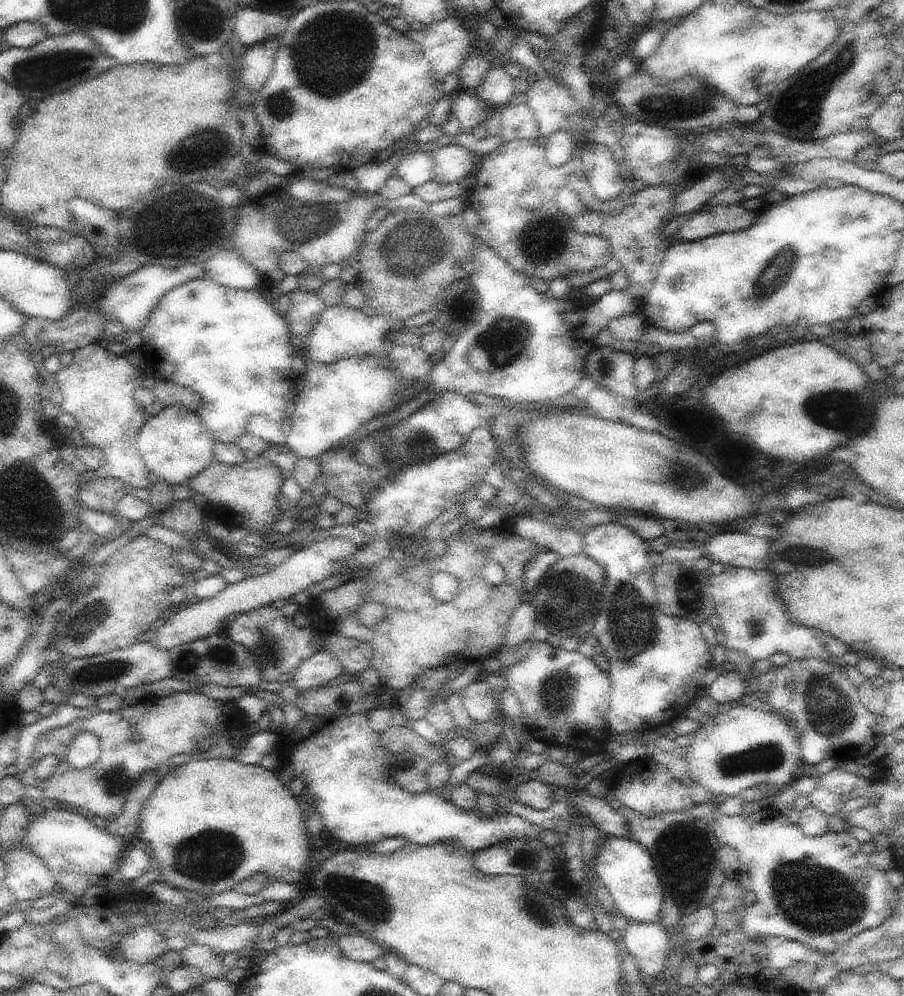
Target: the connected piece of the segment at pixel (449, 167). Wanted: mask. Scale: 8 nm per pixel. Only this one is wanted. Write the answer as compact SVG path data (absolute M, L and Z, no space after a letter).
M454 143L444 145L432 154L434 180L439 183L460 183L473 169L475 153Z

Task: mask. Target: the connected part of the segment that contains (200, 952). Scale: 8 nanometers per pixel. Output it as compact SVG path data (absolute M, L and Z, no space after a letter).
M190 945L181 950L181 956L184 964L188 964L191 968L198 968L204 977L224 979L230 971L224 965L222 955L208 945Z

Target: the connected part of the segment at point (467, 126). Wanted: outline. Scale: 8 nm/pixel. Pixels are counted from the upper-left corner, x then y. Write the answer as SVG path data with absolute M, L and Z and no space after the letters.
M458 90L452 106L452 117L459 120L461 132L466 134L474 132L482 122L490 118L490 115L482 111L484 106L489 105L468 90Z

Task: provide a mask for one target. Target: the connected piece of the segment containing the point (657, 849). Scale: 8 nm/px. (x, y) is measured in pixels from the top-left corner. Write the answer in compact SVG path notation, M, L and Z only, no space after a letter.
M616 799L609 801L627 820L631 838L642 844L652 857L653 867L664 890L663 907L658 923L666 929L672 950L672 930L676 928L677 922L696 912L698 908L711 907L716 896L720 894L722 883L727 879L718 856L722 844L706 820L693 818L686 811L664 813L650 818L620 804Z

